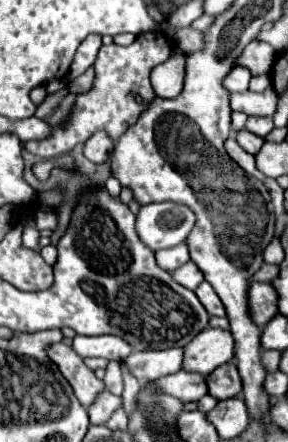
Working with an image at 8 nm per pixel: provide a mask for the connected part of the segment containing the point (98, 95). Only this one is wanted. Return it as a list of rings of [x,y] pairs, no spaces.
[[[159,30],[139,34],[135,42],[129,46],[117,46],[117,44],[101,46],[95,60],[95,84],[89,92],[77,98],[69,122],[63,128],[55,128],[53,134],[45,140],[25,142],[23,148],[31,154],[43,154],[43,158],[55,158],[65,152],[71,152],[75,144],[83,144],[95,132],[107,132],[111,140],[119,140],[119,136],[137,120],[139,112],[143,110],[143,104],[137,102],[139,92],[145,92],[147,102],[155,96],[149,84],[149,72],[153,70],[153,66],[169,58],[171,48],[173,48],[171,40],[165,38],[163,32]]]

